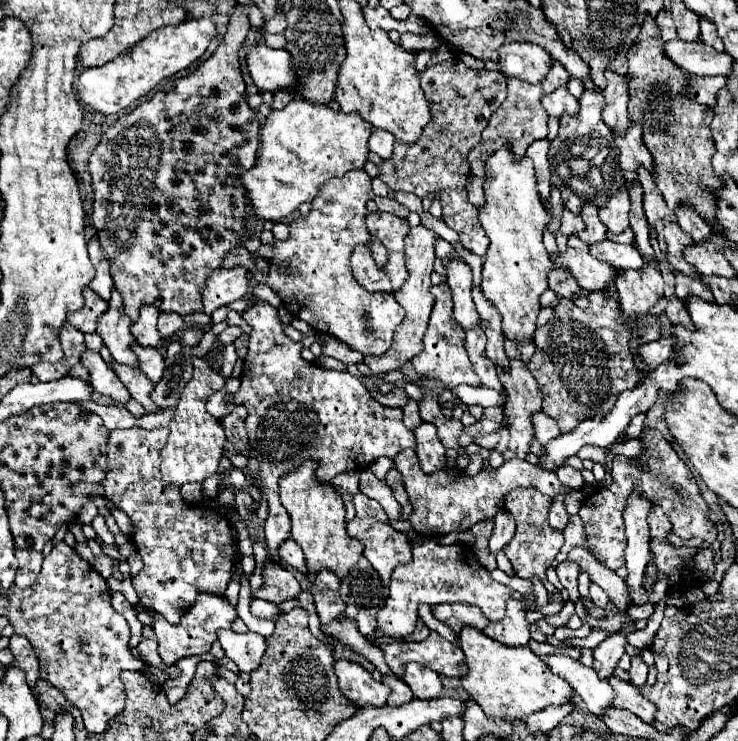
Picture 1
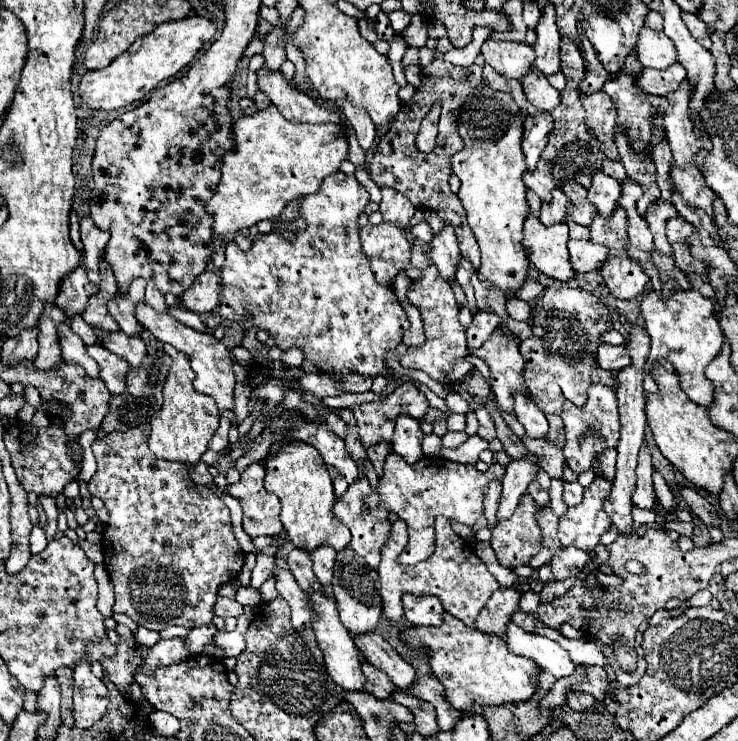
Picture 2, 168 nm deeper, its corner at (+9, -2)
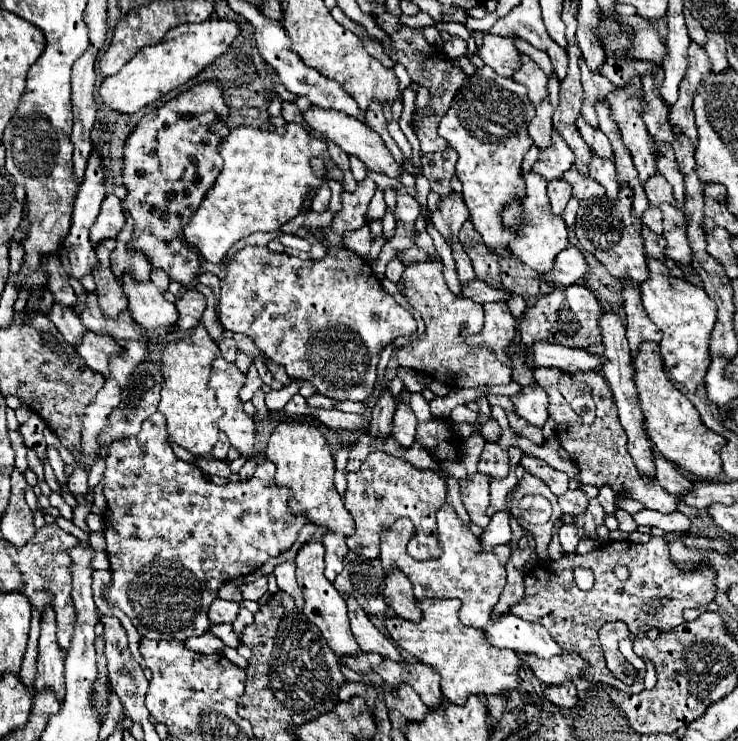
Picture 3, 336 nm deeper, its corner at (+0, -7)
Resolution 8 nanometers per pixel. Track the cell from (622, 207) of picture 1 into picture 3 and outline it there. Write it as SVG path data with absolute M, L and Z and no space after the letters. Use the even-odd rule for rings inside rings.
M595 157L589 165L589 177L595 179L599 185L603 185L607 191L607 197L611 197L615 201L615 197L619 195L619 183L617 183L615 165L611 161L603 161L603 159Z

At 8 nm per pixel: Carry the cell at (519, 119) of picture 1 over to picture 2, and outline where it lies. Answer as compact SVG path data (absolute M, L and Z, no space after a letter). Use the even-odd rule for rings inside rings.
M546 4L542 10L542 16L536 24L536 42L534 42L534 68L538 68L542 74L554 74L560 70L560 32L556 26L556 12L552 4Z

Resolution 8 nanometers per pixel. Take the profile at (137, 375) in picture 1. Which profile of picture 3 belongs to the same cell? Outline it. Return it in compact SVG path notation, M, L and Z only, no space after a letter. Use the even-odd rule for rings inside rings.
M91 331L85 333L77 353L83 357L83 361L97 373L109 377L109 355L119 353L119 345L111 341L107 335L95 335Z

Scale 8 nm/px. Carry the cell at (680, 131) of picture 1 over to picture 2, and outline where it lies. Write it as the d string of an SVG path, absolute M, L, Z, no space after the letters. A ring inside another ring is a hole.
M630 54L630 56L626 58L624 68L622 68L620 74L618 74L618 80L608 80L602 90L604 90L604 92L612 98L612 102L616 104L616 108L618 108L616 122L628 132L630 140L632 140L632 142L638 142L638 146L648 146L648 150L650 150L650 136L652 136L652 130L654 130L654 118L656 118L658 112L664 112L664 110L666 110L666 104L668 104L668 102L666 102L666 98L662 98L662 96L650 96L650 94L642 92L640 88L636 88L636 86L632 84L632 80L636 78L638 72L640 72L640 64L638 64L638 60L636 60L636 54Z

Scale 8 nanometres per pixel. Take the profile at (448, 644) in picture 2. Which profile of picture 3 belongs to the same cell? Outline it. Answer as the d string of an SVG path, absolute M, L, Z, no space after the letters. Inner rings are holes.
M419 601L419 607L423 611L423 619L419 623L403 621L401 617L391 617L385 621L385 627L401 649L405 649L415 659L429 665L441 675L441 691L451 703L463 705L469 695L489 697L519 691L519 655L509 649L493 647L481 629L463 625L459 621L461 601Z

